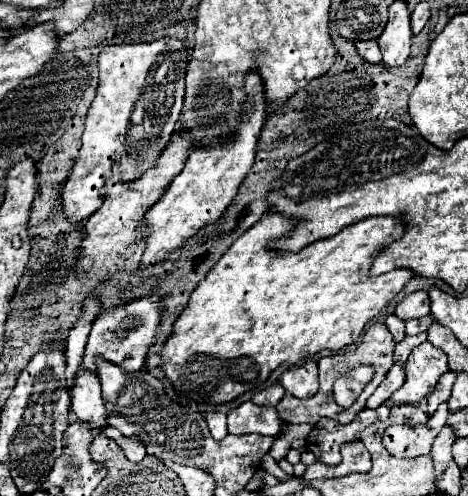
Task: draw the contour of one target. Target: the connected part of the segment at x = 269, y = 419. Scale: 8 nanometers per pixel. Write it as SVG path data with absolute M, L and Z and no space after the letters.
M246 401L238 409L228 413L228 433L232 435L260 433L278 437L282 425L284 423L280 421L274 407L258 407L252 401Z

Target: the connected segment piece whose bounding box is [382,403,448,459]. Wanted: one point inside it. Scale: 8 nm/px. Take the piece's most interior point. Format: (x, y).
(402, 441)

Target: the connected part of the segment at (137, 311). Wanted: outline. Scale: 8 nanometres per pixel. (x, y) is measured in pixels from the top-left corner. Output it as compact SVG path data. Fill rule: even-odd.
M152 295L152 297L136 299L136 301L128 303L126 307L116 307L116 309L104 311L94 321L92 331L88 335L82 369L88 369L92 375L98 375L96 361L100 357L104 361L120 365L126 373L140 371L144 365L146 353L148 353L148 347L154 341L154 333L158 333L158 329L160 329L160 305L164 305L164 301L156 295Z

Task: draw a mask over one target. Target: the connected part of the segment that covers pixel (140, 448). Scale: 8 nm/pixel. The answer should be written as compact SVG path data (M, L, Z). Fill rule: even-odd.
M106 427L106 429L102 429L104 431L104 435L110 435L110 439L114 439L118 445L120 445L120 449L124 451L124 455L130 459L130 461L134 461L134 463L140 463L144 457L146 457L146 447L138 441L138 439L130 439L130 437L124 437L118 429L114 429L114 427Z

